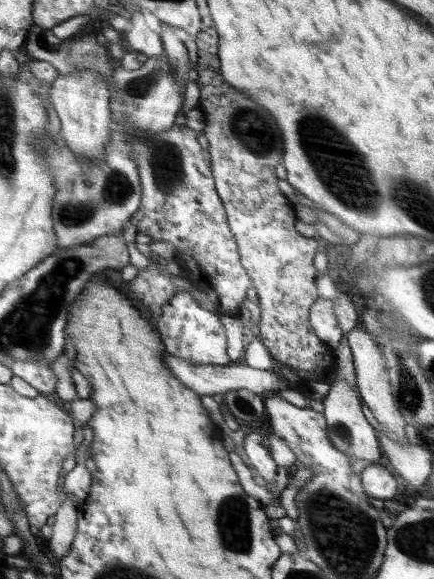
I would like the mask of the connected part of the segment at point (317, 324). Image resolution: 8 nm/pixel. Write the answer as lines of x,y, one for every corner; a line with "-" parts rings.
318,298
309,309
309,322
313,332
333,349
342,339
342,328
337,322
333,302

